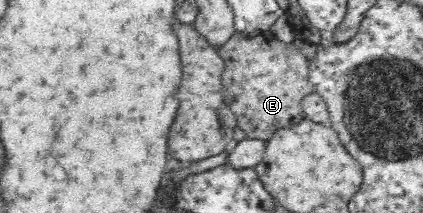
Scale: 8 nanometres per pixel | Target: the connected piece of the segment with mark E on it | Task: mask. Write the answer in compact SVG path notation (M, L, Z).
M272 31L250 38L237 32L231 40L217 50L225 64L221 79L223 79L226 100L235 113L237 119L235 123L246 133L247 138L256 137L267 141L278 129L295 125L305 118L301 100L305 95L313 93L314 87L309 81L308 60L293 42L286 44L279 41Z

